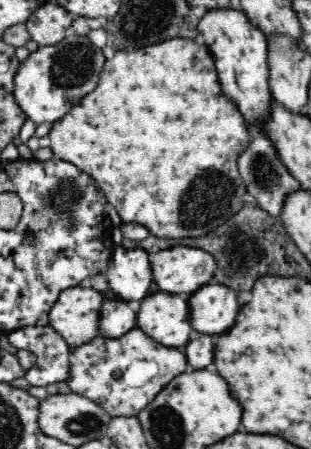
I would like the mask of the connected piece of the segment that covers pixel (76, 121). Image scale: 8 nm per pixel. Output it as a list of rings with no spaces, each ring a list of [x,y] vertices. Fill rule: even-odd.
[[[172,39],[172,41],[162,42],[160,45],[152,45],[146,49],[138,49],[132,55],[124,53],[124,50],[117,51],[111,60],[105,61],[104,71],[101,73],[100,85],[96,89],[83,97],[75,108],[72,108],[66,116],[61,117],[52,126],[49,132],[50,146],[54,152],[54,159],[62,160],[76,166],[80,171],[88,173],[94,184],[98,185],[98,191],[102,191],[108,199],[108,203],[114,207],[114,212],[118,213],[122,223],[138,223],[144,225],[150,235],[156,235],[160,239],[180,239],[180,237],[204,237],[208,231],[218,229],[226,221],[236,217],[244,204],[250,200],[246,181],[238,171],[238,157],[250,147],[249,122],[246,123],[244,115],[238,111],[236,101],[226,95],[220,87],[219,73],[214,65],[213,55],[205,44],[194,43],[195,40]]]

